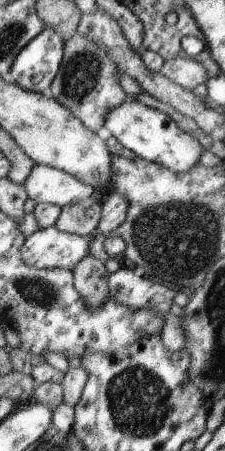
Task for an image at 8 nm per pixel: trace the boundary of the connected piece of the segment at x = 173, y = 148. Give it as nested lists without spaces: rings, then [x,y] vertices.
[[[126,97],[121,105],[107,111],[103,127],[109,131],[110,137],[115,137],[136,157],[162,165],[173,173],[187,173],[199,161],[204,150],[192,134],[184,132],[167,115],[130,97]]]

